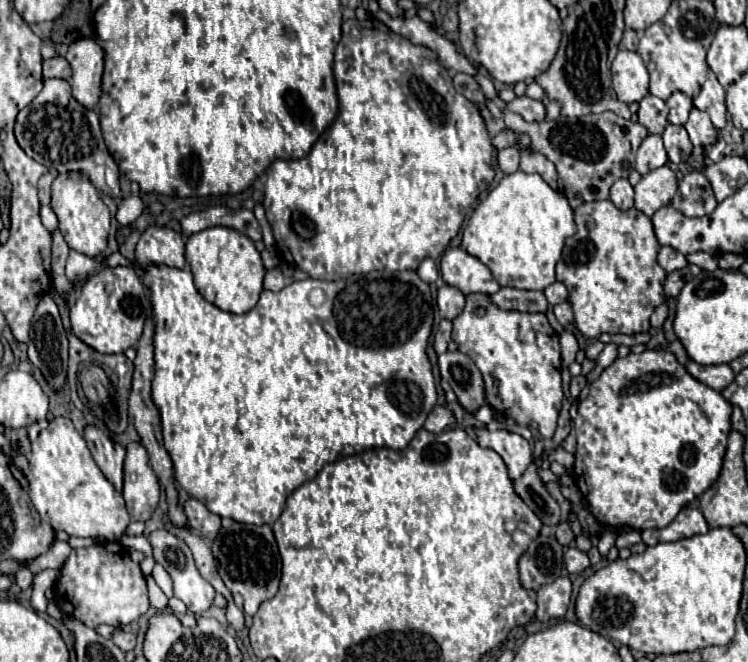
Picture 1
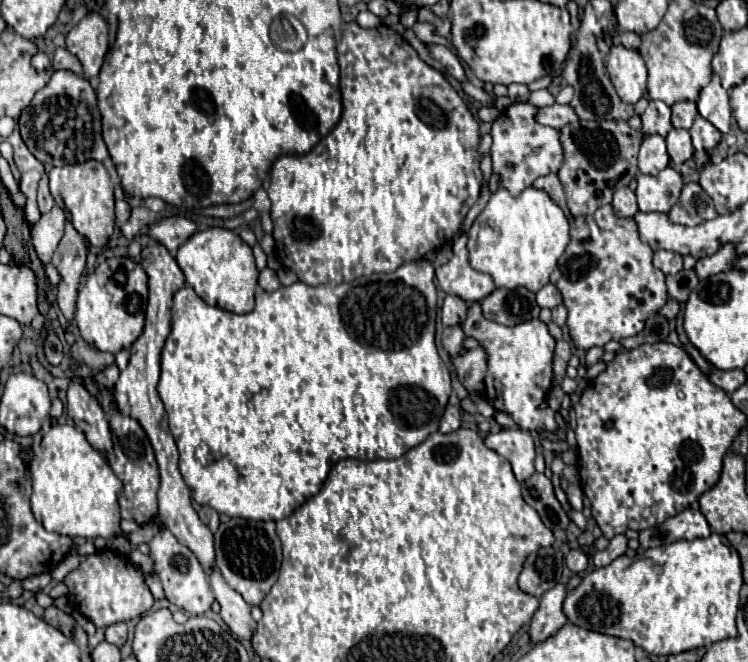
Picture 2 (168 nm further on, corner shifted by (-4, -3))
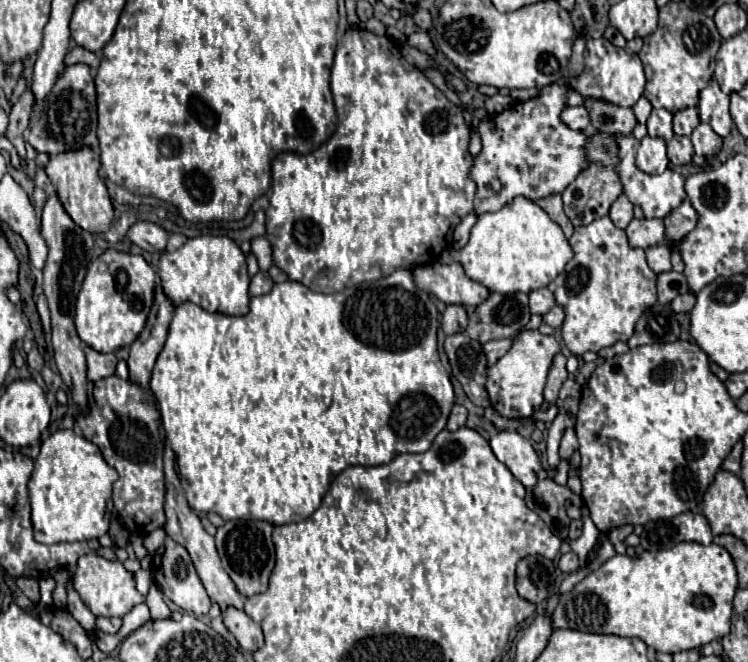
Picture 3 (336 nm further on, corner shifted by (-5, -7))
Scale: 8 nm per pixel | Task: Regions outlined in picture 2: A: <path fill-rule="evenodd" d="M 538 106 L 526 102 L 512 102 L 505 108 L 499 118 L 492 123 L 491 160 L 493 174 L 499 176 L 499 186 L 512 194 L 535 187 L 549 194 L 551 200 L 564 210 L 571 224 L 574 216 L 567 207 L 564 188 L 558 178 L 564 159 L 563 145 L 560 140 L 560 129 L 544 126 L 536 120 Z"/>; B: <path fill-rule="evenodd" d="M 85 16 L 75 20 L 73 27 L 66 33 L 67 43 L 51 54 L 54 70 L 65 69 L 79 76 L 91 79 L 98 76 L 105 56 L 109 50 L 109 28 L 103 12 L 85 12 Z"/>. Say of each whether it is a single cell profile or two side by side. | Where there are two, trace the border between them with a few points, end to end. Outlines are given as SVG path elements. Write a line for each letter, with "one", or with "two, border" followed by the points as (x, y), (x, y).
A: two, border (557, 173), (548, 172), (540, 176), (532, 186)
B: two, border (64, 45), (79, 60), (84, 74)

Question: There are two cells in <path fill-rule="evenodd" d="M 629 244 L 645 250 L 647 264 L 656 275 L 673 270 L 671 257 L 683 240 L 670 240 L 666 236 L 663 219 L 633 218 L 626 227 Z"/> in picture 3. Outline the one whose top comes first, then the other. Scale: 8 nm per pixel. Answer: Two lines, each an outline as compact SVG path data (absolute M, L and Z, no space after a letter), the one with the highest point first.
M633 218L626 227L629 244L633 248L647 250L652 246L666 245L672 251L679 249L683 240L670 240L666 236L666 226L663 219Z
M656 245L645 251L647 264L656 275L673 270L671 257L673 251L666 245Z

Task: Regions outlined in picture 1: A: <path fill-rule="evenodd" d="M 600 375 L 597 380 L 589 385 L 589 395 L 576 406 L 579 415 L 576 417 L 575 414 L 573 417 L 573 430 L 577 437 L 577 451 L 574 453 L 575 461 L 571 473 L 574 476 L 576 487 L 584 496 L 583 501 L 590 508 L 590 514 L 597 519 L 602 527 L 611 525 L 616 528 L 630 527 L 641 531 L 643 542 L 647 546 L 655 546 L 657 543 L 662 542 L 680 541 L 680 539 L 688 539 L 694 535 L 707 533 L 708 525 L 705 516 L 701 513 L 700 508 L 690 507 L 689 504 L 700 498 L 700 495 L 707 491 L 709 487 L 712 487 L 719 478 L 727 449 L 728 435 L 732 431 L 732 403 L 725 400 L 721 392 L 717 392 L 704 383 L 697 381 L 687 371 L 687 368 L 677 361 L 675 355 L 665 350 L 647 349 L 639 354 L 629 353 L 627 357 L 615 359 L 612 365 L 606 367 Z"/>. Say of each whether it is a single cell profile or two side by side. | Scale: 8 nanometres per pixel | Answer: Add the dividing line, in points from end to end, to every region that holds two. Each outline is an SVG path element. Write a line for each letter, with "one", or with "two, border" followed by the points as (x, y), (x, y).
A: two, border (688, 506), (683, 507), (675, 518), (664, 527), (646, 528), (642, 532)

